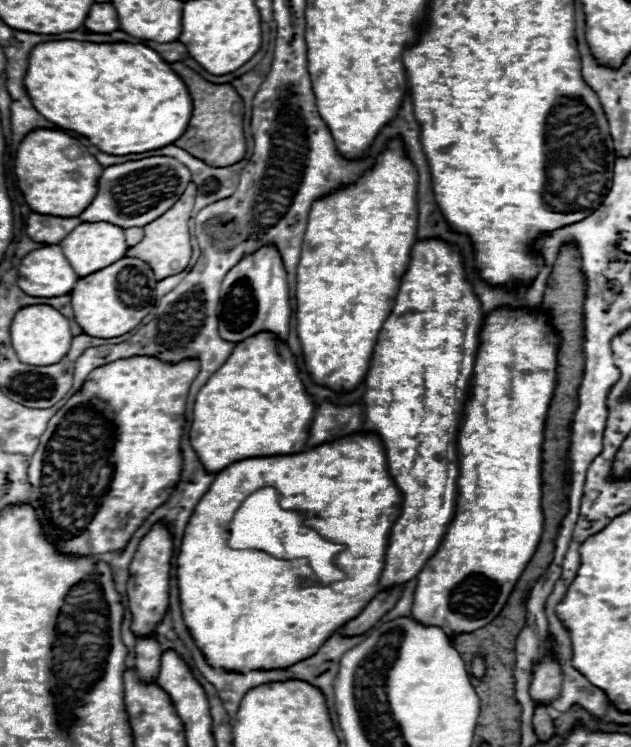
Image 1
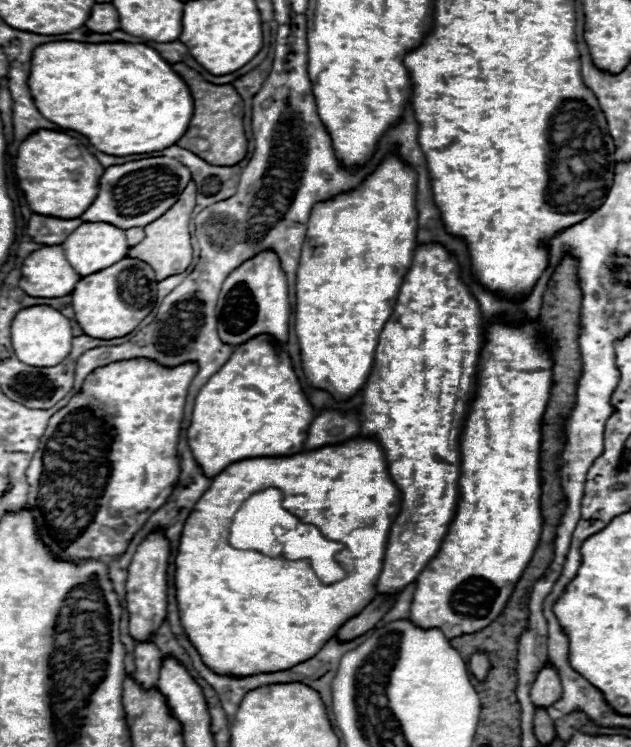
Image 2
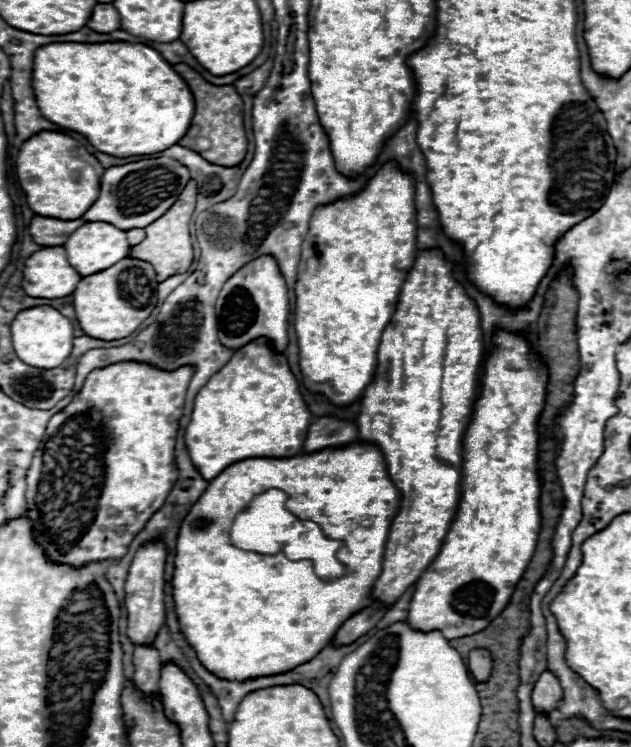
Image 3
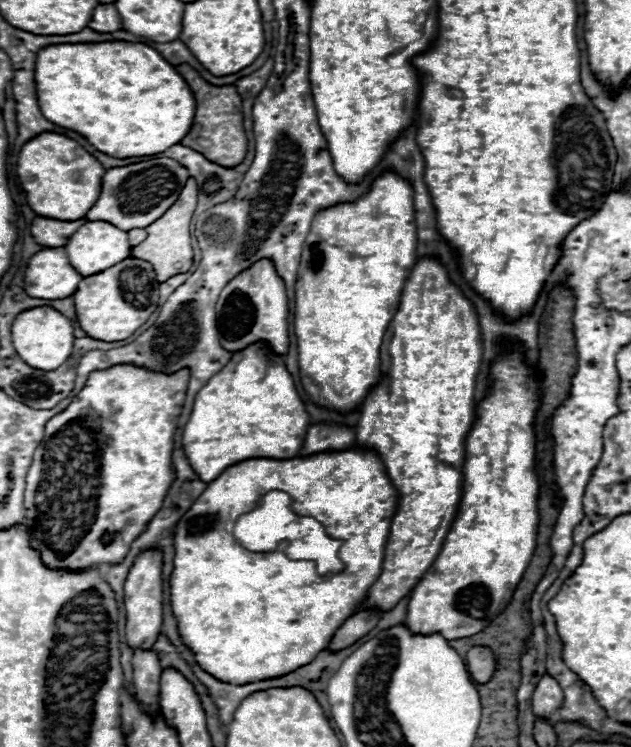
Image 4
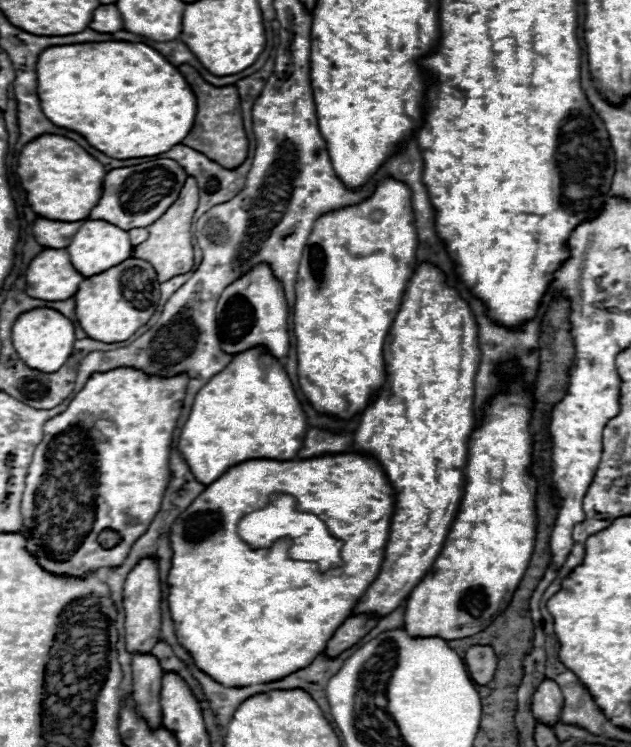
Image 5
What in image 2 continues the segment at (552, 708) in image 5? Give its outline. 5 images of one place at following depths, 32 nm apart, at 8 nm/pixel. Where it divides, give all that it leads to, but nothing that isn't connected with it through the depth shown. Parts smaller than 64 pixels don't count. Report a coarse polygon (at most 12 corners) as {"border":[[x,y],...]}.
{"border":[[548,664],[538,672],[530,696],[550,708],[562,696],[560,676]]}

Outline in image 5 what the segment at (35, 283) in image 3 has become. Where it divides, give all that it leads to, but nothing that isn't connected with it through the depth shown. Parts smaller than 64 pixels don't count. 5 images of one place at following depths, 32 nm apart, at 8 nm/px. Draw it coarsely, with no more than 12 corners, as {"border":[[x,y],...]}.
{"border":[[46,248],[26,270],[26,294],[66,300],[82,274],[68,252]]}

